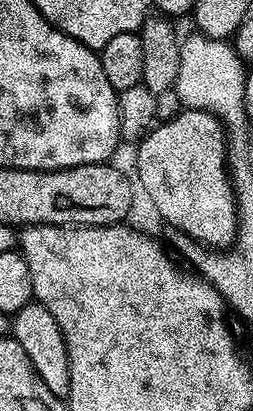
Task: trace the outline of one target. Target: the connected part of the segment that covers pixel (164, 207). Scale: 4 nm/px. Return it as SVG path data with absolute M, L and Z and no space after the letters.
M184 109L184 110L181 110L180 113L174 116L172 119L165 119L163 121L157 122L155 125L157 127L154 128L153 131L150 132L149 135L146 136L145 139L141 141L140 148L138 148L136 151L136 175L137 176L135 175L135 178L138 180L138 183L139 183L138 178L140 178L140 183L142 186L144 186L144 191L146 194L148 194L149 201L152 202L154 206L156 206L157 213L160 214L161 217L164 218L165 221L168 222L169 225L172 226L174 230L181 231L181 233L184 235L189 235L189 237L192 238L194 242L196 242L193 244L203 245L205 248L208 248L208 249L231 248L232 244L235 243L236 241L236 194L232 192L232 176L228 169L228 140L226 138L226 128L224 124L221 123L220 120L217 119L215 115L212 115L208 111L194 111L191 109Z

